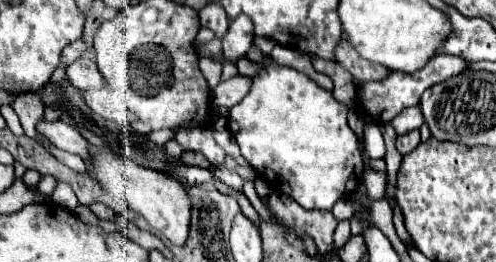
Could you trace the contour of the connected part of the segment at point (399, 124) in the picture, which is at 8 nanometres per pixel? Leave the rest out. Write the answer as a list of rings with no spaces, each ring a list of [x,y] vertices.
[[[419,106],[406,108],[397,116],[393,118],[393,128],[395,132],[401,136],[405,132],[411,132],[411,130],[419,129],[424,123],[424,118]]]

